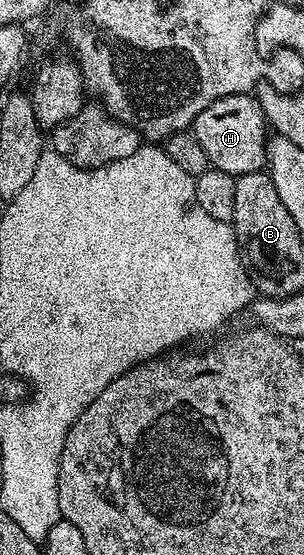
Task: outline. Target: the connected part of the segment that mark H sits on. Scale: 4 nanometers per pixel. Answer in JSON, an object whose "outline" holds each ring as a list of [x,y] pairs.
{"outline":[[[252,94],[228,95],[211,101],[199,117],[195,117],[191,134],[203,147],[203,153],[210,164],[218,171],[226,171],[234,177],[255,173],[266,166],[265,148],[267,146],[267,120],[261,102]]]}

